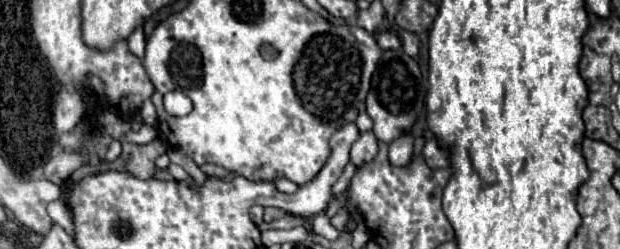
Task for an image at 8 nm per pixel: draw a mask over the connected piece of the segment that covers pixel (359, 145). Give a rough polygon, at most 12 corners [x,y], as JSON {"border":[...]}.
{"border":[[374,132],[352,144],[350,162],[358,168],[378,154]]}

